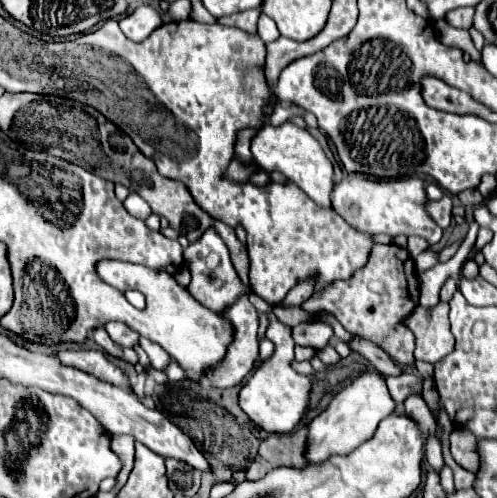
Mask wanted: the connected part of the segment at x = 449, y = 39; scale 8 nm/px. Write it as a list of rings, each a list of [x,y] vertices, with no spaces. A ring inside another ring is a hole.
[[[445,19],[436,21],[435,28],[443,44],[451,47],[459,47],[469,53],[472,60],[476,62],[481,61],[481,52],[475,48],[468,30],[454,28]]]

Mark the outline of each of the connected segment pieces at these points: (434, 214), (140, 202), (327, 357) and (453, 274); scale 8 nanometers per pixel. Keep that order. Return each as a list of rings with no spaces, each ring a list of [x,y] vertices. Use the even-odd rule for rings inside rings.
[[[445,193],[444,196],[438,201],[429,201],[425,204],[425,209],[430,217],[442,229],[450,226],[452,221],[453,201],[449,194]]]
[[[131,192],[123,204],[125,204],[125,208],[127,208],[127,210],[131,210],[131,212],[133,212],[133,216],[135,216],[135,218],[147,220],[147,216],[151,214],[149,204],[147,204],[139,194],[135,194],[135,192]]]
[[[327,344],[325,348],[317,350],[317,358],[323,362],[323,364],[335,364],[341,360],[341,356],[335,352],[335,348],[331,344]]]
[[[471,224],[469,234],[467,234],[463,246],[457,250],[457,254],[455,254],[451,260],[447,260],[445,264],[437,264],[437,266],[429,268],[427,272],[423,272],[423,274],[419,276],[419,305],[426,308],[434,307],[439,302],[439,290],[441,290],[441,286],[445,284],[445,280],[449,280],[449,278],[459,280],[459,278],[461,278],[463,262],[467,260],[469,252],[471,252],[473,246],[475,246],[475,232],[477,232],[477,228],[479,228],[477,224]]]

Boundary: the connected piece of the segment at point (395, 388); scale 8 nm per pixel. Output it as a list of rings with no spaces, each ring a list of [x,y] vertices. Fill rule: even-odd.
[[[403,372],[399,376],[389,376],[387,386],[389,386],[393,400],[401,406],[409,394],[413,392],[421,394],[421,376],[417,372]]]

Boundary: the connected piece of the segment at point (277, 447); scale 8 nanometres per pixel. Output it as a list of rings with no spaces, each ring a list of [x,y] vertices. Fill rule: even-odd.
[[[309,426],[297,428],[293,434],[269,434],[261,446],[259,454],[251,462],[247,470],[247,480],[259,480],[269,470],[279,466],[291,466],[291,468],[305,468],[305,444],[307,444],[307,432]]]

